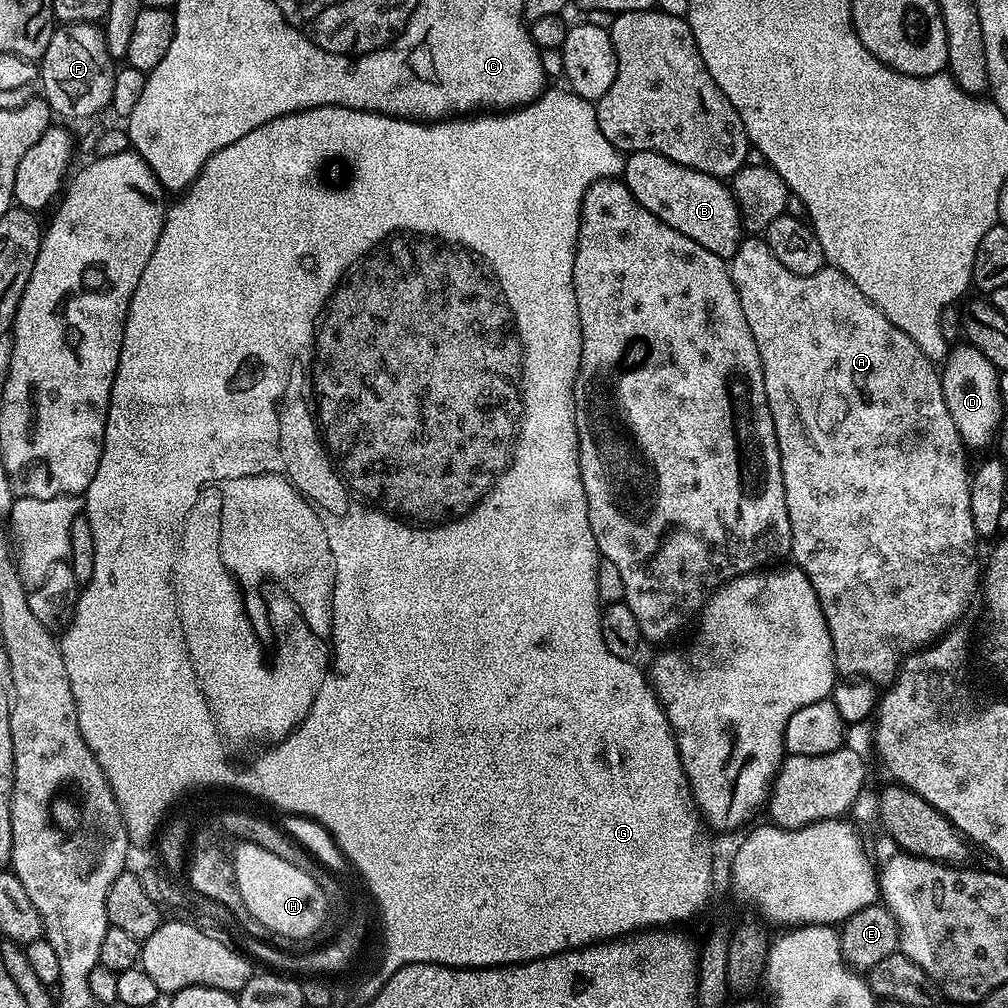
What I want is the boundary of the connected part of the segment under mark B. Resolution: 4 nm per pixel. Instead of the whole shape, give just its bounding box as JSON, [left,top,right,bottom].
[622,152,742,261]

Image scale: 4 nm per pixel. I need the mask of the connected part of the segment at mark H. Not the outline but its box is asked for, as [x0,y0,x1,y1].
[230,842,330,940]

